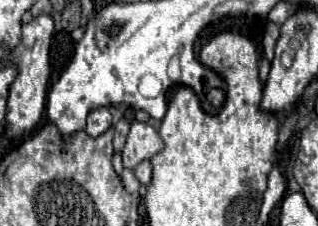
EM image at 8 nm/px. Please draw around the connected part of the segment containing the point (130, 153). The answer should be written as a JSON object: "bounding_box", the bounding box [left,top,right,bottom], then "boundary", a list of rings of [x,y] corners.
{"bounding_box":[123,122,163,170],"boundary":[[[133,122],[129,136],[127,136],[127,144],[123,150],[123,166],[129,170],[135,170],[143,160],[151,160],[155,154],[159,154],[163,150],[163,140],[157,134],[157,130],[153,126],[149,126],[147,122]]]}

